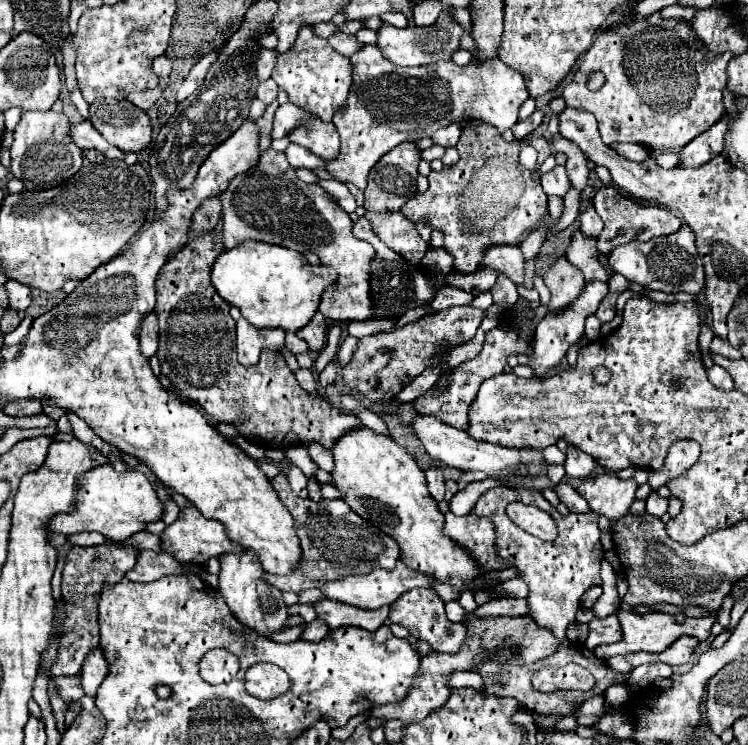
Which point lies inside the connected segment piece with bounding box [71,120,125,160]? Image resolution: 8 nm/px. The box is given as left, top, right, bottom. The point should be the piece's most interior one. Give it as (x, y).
(84, 134)

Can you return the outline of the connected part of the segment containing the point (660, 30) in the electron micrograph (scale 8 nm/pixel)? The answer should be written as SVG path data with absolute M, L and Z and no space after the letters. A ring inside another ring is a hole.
M653 12L649 18L631 18L625 22L625 26L621 26L621 22L615 22L607 30L601 30L593 46L581 56L579 68L573 72L571 82L563 86L563 98L569 108L591 112L597 118L601 138L607 146L611 146L613 142L635 142L641 144L647 152L683 148L711 124L715 124L719 116L725 114L723 84L727 84L725 66L731 58L731 52L711 52L699 40L689 20L667 20L661 16L661 12ZM593 72L603 72L605 76L605 84L597 92L587 90L587 80Z

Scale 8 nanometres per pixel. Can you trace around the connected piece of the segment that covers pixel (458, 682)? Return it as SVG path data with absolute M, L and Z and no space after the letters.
M451 672L447 684L451 684L453 688L455 686L471 686L475 690L483 688L483 680L481 680L481 676L477 676L477 672L455 672L455 674Z

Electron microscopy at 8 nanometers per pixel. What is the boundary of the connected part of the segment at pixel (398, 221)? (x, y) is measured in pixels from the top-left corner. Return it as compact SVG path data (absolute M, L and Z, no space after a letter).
M367 212L365 218L375 228L377 236L395 252L399 252L403 258L407 258L411 264L419 266L425 250L429 248L419 232L415 230L415 224L407 220L401 212Z

